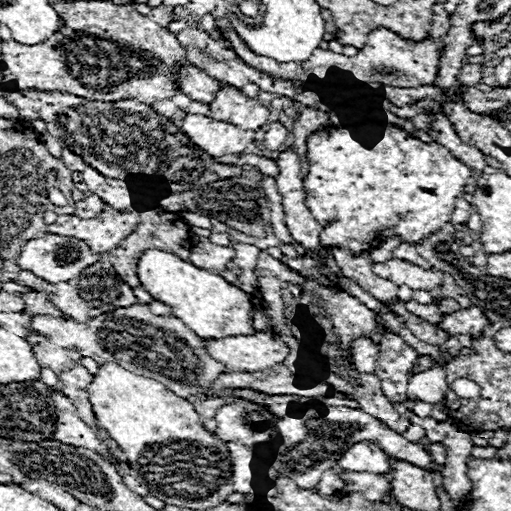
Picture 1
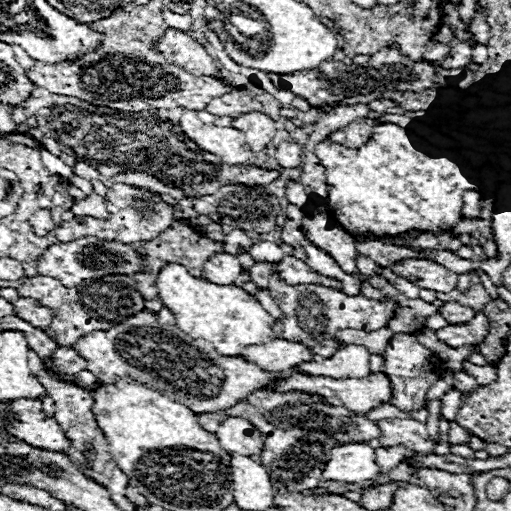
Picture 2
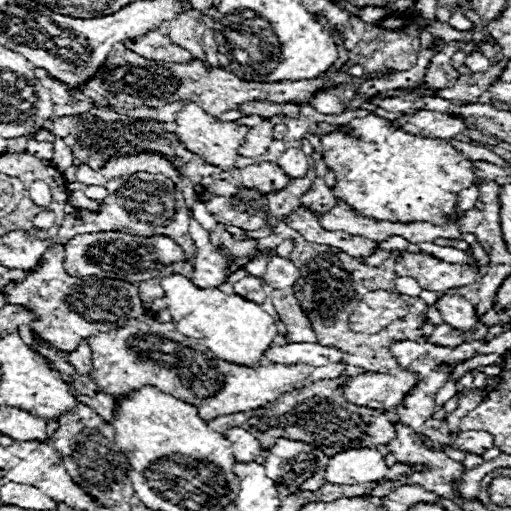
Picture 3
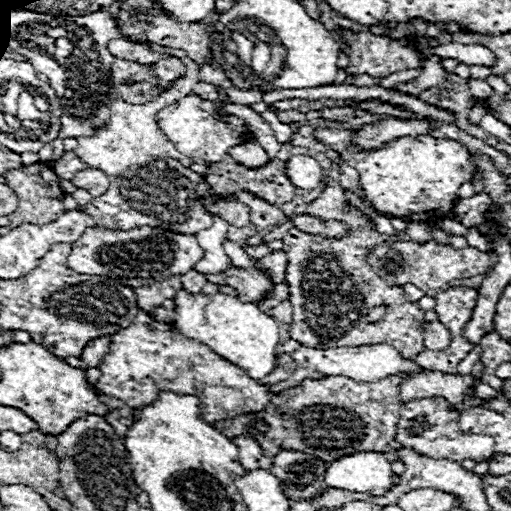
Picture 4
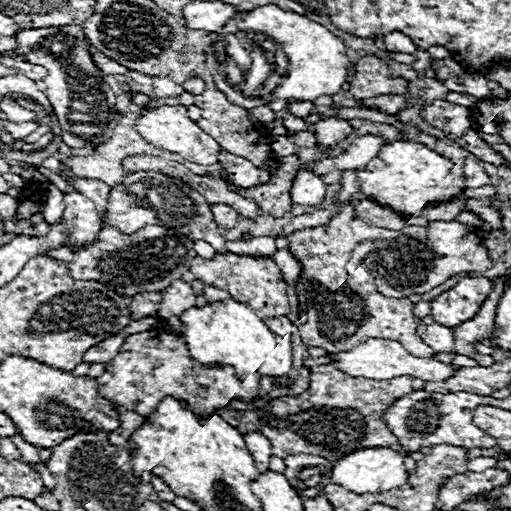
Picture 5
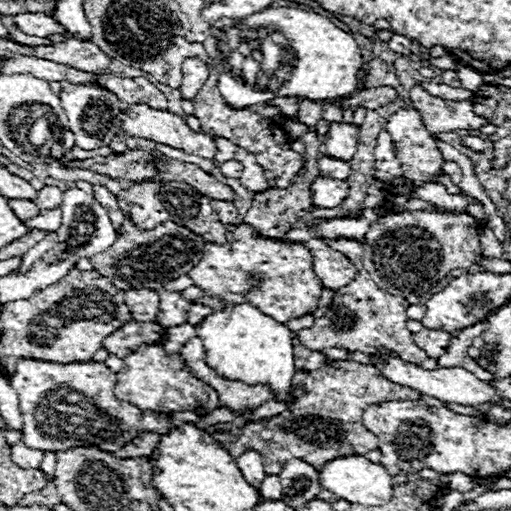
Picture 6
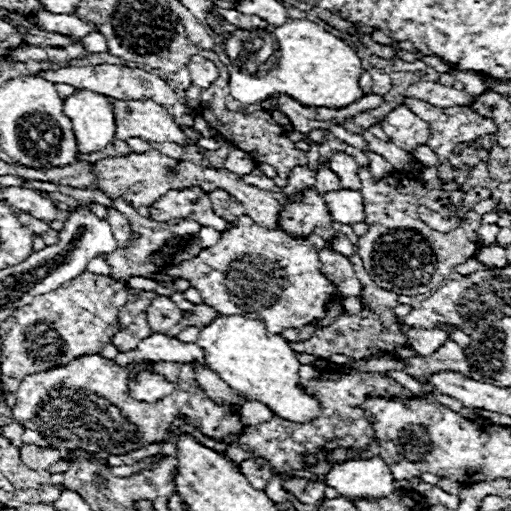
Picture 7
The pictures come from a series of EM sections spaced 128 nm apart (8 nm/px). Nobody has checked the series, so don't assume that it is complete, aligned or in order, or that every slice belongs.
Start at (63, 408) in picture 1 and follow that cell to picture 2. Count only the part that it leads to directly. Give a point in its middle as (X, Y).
(31, 427)

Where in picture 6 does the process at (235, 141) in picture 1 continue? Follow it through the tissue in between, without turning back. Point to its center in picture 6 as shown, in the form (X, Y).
(143, 121)

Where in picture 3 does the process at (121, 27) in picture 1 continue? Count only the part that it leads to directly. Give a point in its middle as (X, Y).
(128, 81)

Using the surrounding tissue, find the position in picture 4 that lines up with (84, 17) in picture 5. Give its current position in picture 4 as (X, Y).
(90, 8)

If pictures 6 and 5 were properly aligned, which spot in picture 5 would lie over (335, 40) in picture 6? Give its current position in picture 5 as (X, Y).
(329, 49)

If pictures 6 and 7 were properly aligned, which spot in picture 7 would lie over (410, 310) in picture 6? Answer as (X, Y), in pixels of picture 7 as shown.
(406, 311)

